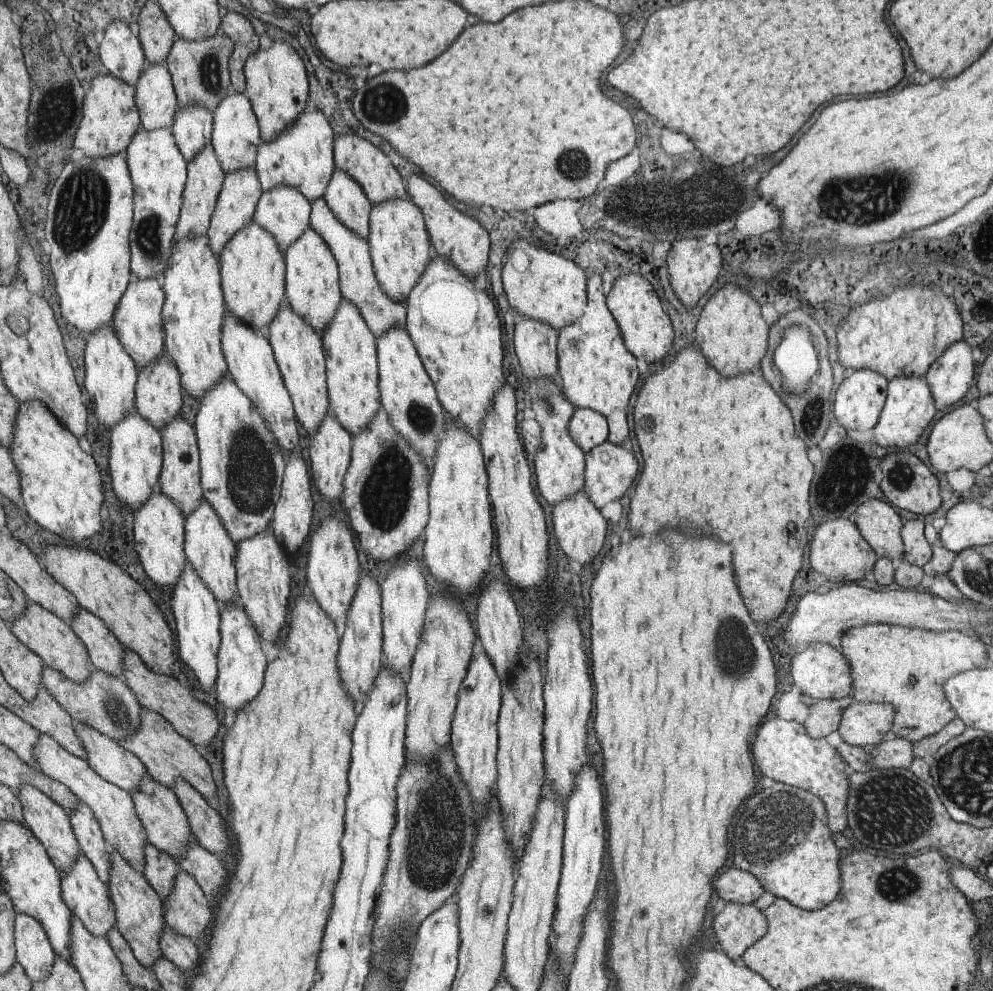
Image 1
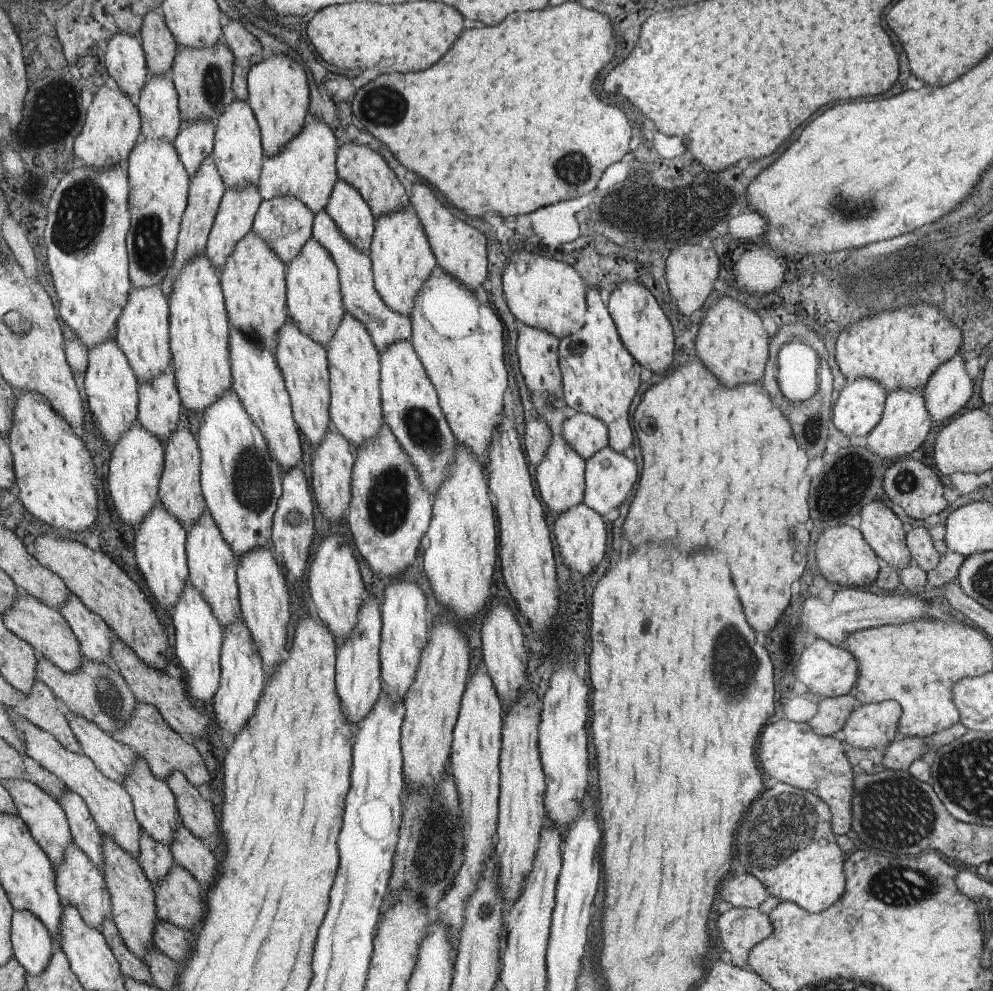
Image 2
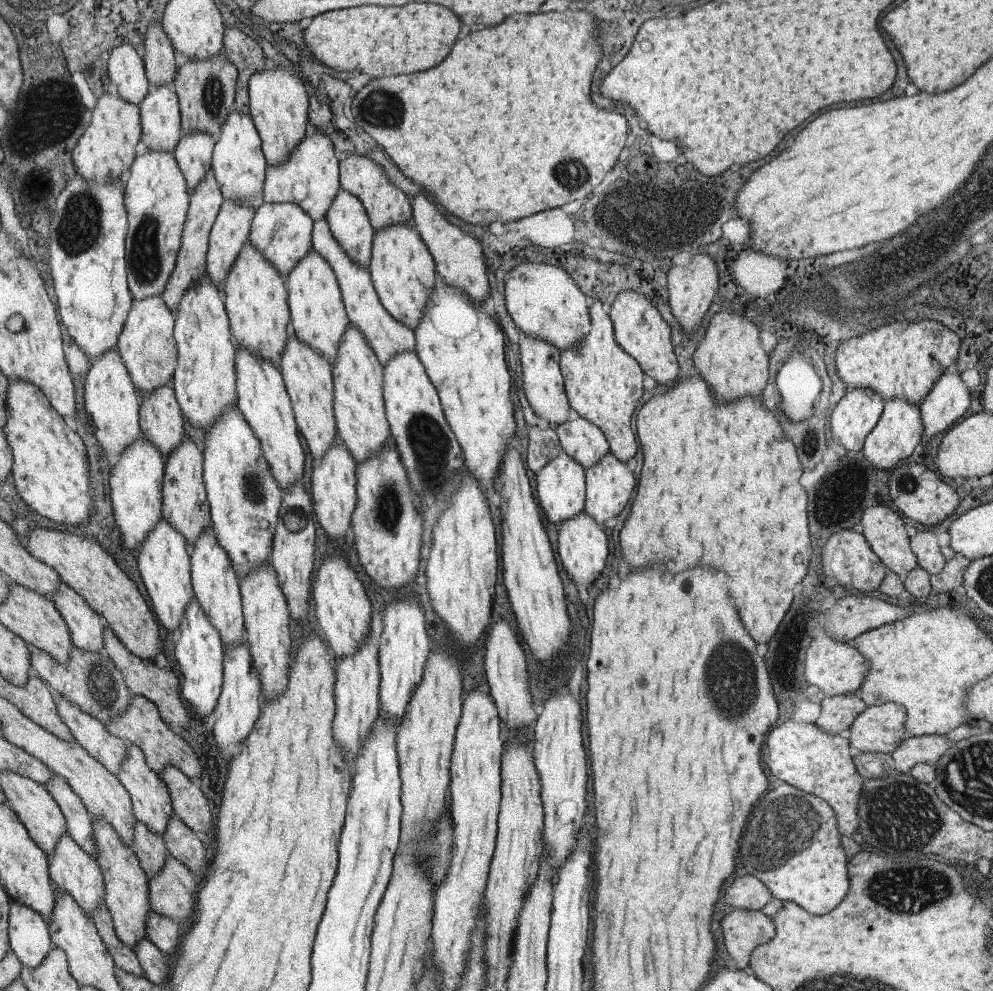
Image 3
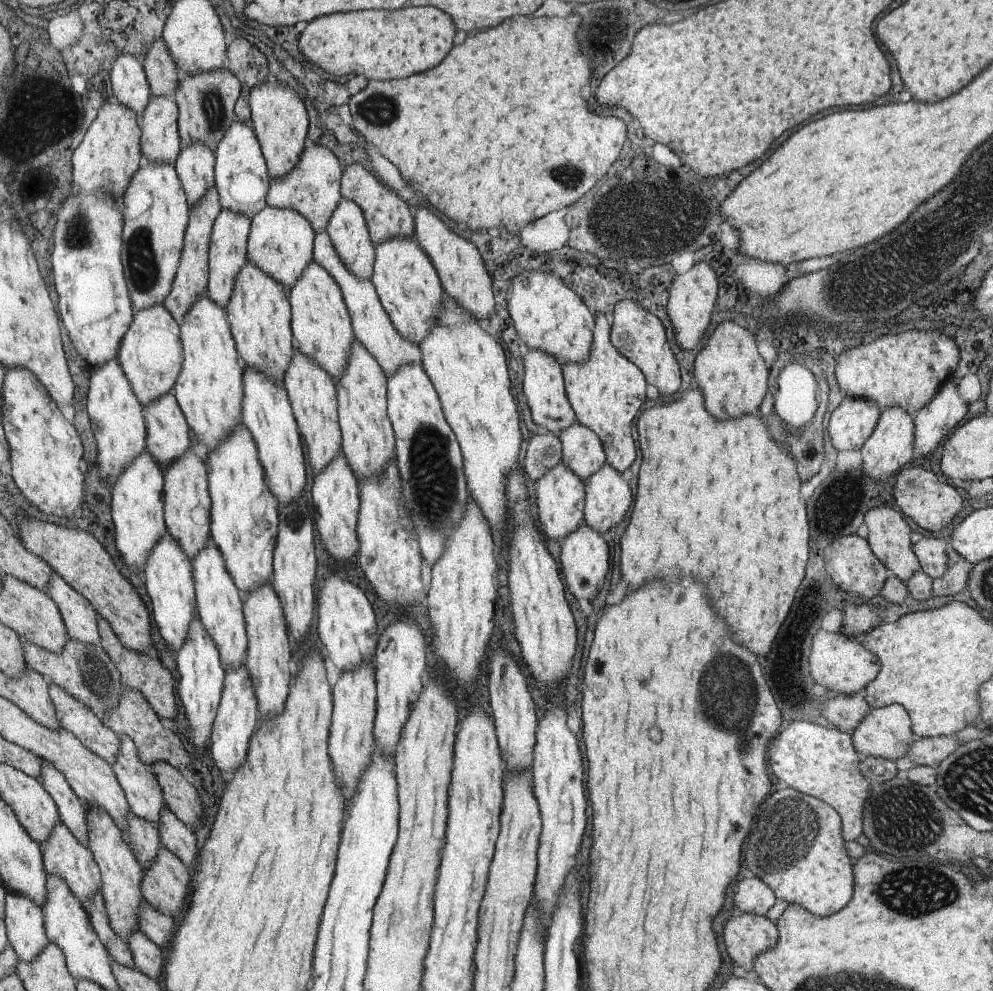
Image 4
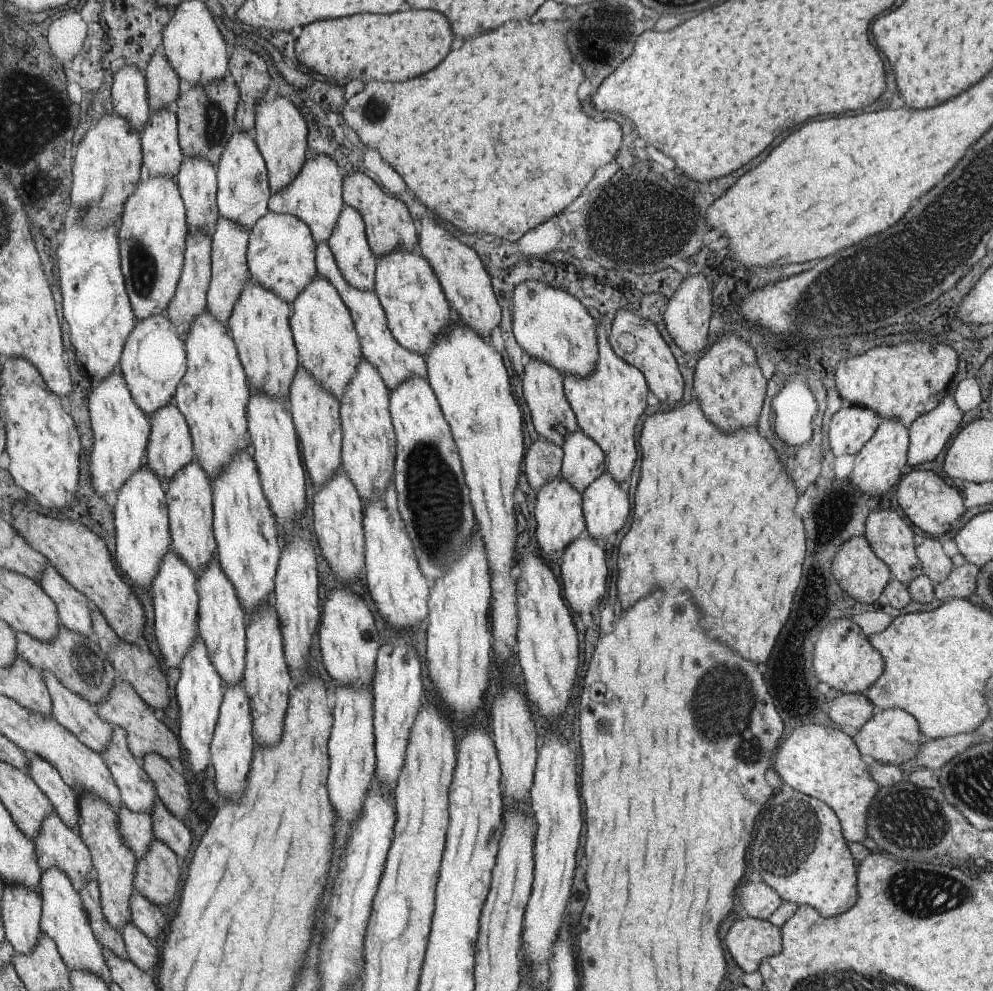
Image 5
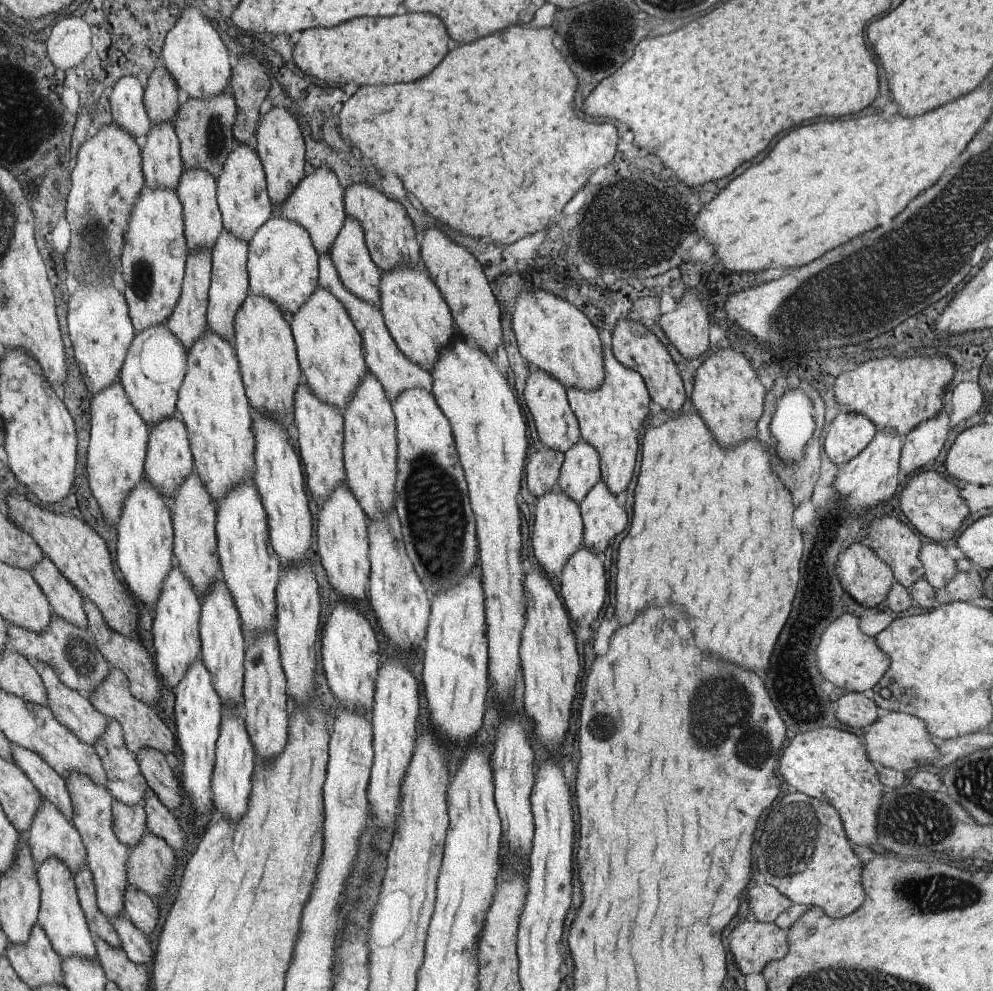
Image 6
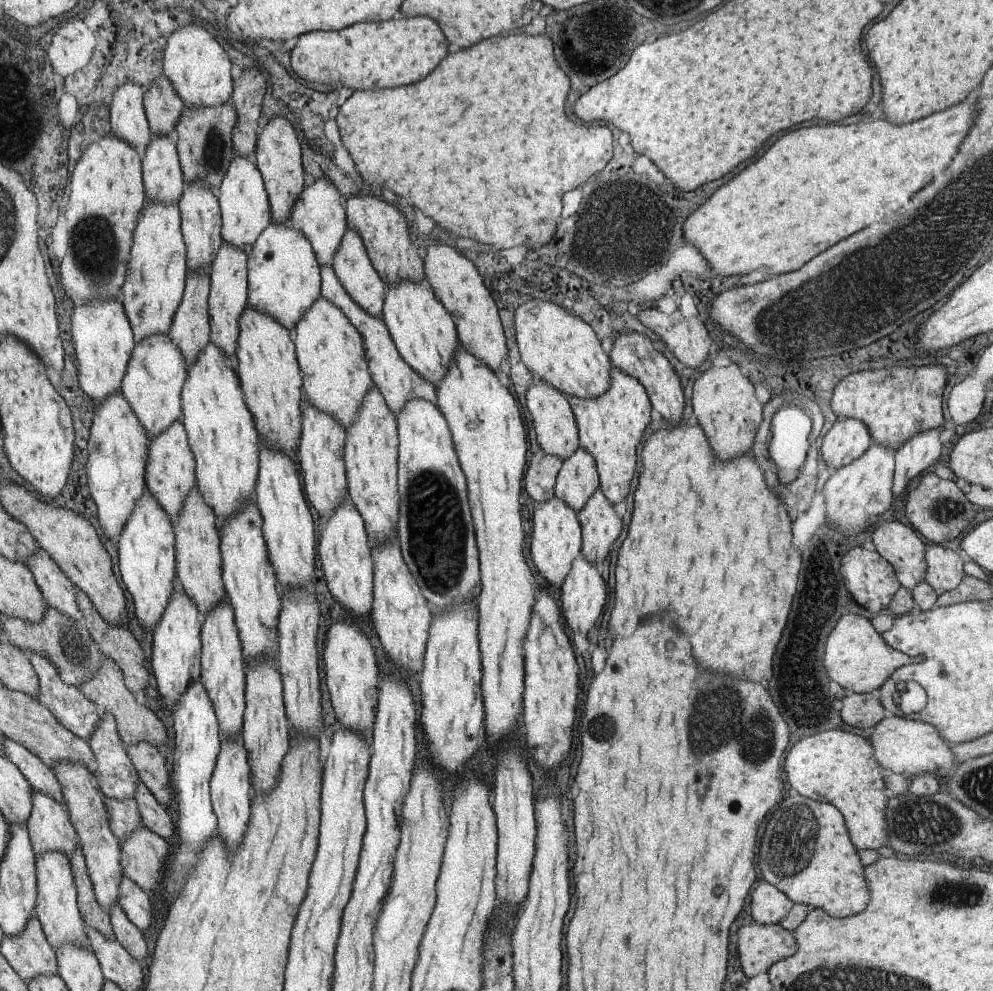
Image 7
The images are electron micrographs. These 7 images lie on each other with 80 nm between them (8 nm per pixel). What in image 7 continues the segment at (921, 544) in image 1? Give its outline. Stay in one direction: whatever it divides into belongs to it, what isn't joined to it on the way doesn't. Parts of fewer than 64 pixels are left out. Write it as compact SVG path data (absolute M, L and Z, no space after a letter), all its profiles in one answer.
M925 545L923 560L926 566L924 581L937 595L953 590L965 575L962 558L942 545Z

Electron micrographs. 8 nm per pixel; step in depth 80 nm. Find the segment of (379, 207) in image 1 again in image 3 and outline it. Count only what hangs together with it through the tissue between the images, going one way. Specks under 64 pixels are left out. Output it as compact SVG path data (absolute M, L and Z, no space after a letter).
M396 224L375 232L368 273L383 307L412 332L418 328L434 287L435 270L427 245L411 225Z

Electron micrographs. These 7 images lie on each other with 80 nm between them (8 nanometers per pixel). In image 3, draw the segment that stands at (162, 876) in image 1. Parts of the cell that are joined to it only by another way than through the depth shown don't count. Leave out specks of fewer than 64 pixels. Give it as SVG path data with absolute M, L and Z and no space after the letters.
M136 822L133 828L133 840L129 848L136 854L140 868L144 870L147 878L155 876L161 870L168 853L162 836L149 832L141 822Z

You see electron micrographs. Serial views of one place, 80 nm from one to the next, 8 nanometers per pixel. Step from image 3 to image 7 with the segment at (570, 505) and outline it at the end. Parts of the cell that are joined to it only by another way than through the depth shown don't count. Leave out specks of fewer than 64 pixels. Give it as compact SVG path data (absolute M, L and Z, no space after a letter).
M555 498L549 502L538 504L534 509L529 556L535 570L539 572L539 576L550 587L559 588L562 585L572 562L580 556L581 531L576 514L568 505Z

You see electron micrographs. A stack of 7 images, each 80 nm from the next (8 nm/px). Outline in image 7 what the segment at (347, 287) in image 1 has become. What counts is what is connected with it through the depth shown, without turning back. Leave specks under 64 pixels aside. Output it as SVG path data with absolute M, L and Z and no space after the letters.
M330 266L321 267L321 296L336 305L359 330L360 336L363 338L363 347L365 357L367 357L368 371L372 377L372 384L380 392L380 395L384 397L385 404L388 405L393 415L399 414L405 403L411 399L421 399L431 404L436 404L435 387L428 381L425 381L412 368L409 368L408 364L405 364L399 350L393 344L384 322L369 316L362 308L359 308L358 304L353 302L352 298L349 298Z

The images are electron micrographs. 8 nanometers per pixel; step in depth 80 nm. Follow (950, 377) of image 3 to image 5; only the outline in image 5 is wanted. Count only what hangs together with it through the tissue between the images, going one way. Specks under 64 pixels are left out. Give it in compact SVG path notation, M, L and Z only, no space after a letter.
M945 394L945 397L940 400L940 403L933 410L919 415L907 428L906 465L919 466L922 462L933 460L943 450L943 446L949 440L949 436L955 434L962 414L953 398Z

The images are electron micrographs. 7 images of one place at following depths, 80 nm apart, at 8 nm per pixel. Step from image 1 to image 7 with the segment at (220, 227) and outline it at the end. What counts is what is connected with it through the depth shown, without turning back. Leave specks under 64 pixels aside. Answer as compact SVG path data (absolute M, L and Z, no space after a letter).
M224 244L212 260L211 292L208 295L208 316L211 328L211 340L222 353L228 357L235 356L236 344L240 330L240 320L247 306L247 256L232 245Z

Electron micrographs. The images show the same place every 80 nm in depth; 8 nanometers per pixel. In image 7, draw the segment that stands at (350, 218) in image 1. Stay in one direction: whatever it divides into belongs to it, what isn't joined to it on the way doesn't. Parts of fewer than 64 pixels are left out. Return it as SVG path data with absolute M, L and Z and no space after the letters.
M351 229L344 236L332 264L330 266L349 298L359 305L369 316L382 320L382 310L387 286L380 279L379 273L373 268L368 253L364 249L364 243L360 236Z

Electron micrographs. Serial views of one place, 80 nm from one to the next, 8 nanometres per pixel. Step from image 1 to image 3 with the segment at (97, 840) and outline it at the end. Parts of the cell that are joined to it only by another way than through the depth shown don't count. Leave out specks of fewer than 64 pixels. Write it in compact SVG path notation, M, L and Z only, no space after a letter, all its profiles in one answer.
M53 775L44 787L64 814L65 829L69 837L88 854L96 858L97 848L93 842L93 822L81 800L67 786L61 776Z

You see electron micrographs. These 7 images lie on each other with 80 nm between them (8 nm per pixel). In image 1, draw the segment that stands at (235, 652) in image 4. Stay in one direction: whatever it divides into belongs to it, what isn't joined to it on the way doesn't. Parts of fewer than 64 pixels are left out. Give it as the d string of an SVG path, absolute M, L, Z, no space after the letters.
M202 500L200 506L185 517L185 558L205 586L213 592L219 604L229 604L235 598L236 545L229 538L212 505Z

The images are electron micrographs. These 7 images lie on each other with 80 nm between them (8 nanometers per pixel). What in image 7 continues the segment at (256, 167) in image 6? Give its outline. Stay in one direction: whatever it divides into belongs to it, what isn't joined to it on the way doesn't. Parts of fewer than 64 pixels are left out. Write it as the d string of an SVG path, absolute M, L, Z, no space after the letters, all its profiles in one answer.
M236 156L232 160L224 180L214 190L214 193L219 201L220 220L223 222L220 239L224 244L232 245L247 256L260 236L260 232L271 222L271 208L268 205L263 177L253 160Z

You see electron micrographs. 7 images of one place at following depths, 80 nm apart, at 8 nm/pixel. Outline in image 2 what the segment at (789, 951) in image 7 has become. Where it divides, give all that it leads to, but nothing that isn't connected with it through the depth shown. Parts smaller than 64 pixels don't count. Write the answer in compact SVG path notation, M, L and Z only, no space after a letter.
M732 907L723 912L717 920L717 929L722 948L737 967L745 967L747 952L771 933L767 915L748 907Z

